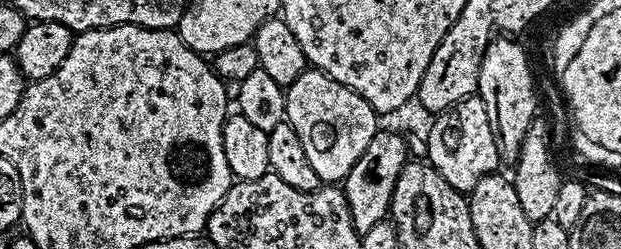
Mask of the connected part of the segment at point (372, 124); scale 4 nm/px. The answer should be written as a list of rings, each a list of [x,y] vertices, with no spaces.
[[[317,70],[300,73],[285,93],[286,120],[296,130],[296,138],[300,138],[300,146],[304,146],[319,181],[345,181],[348,170],[356,166],[356,158],[368,150],[368,142],[380,131],[379,113],[356,90]]]

